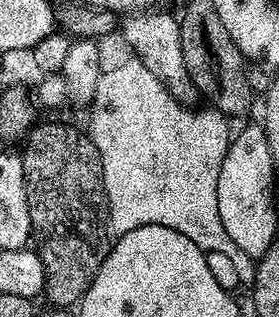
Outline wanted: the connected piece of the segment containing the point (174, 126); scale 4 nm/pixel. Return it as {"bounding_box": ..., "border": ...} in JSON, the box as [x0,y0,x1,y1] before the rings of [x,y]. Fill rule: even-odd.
{"bounding_box":[88,57,255,284],"border":[[[127,57],[127,62],[105,71],[96,86],[94,101],[88,106],[90,128],[88,135],[99,152],[102,161],[102,178],[109,206],[109,229],[121,236],[148,224],[160,224],[188,236],[192,244],[201,250],[234,258],[234,274],[246,284],[253,283],[255,259],[240,252],[236,244],[224,232],[220,220],[220,208],[216,200],[216,188],[220,180],[220,164],[230,147],[231,123],[225,114],[207,108],[197,114],[189,105],[177,102],[168,88],[137,57]]]}

